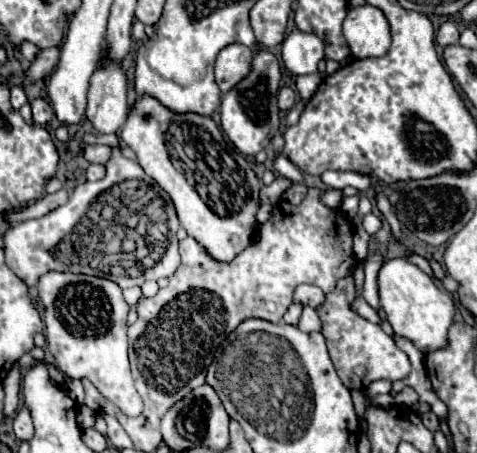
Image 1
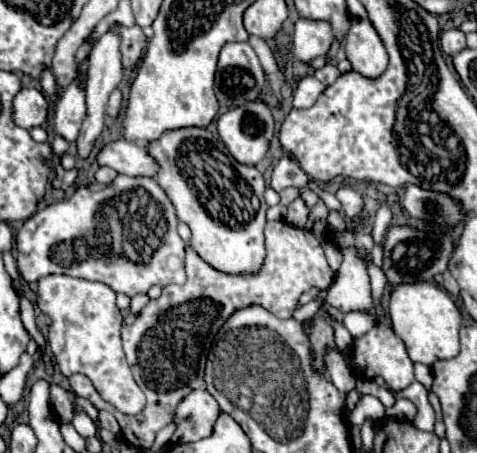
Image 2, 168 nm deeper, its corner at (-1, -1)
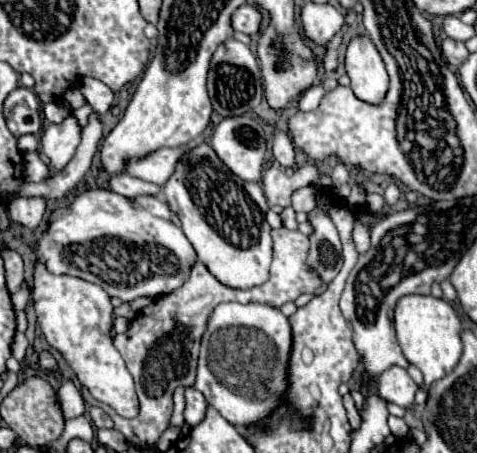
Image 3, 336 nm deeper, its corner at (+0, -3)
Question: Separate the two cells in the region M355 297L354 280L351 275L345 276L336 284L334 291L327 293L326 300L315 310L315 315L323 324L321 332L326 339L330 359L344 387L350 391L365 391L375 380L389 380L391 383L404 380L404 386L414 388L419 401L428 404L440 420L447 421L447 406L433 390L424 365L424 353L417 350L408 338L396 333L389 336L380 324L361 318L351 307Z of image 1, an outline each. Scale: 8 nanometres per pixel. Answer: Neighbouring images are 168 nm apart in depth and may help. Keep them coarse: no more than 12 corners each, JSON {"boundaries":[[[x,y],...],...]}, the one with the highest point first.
{"boundaries":[[[345,276],[315,310],[350,391],[411,372],[380,324],[352,310]],[[394,333],[396,346],[411,364],[404,386],[411,386],[419,401],[447,421],[447,406],[434,392],[424,365],[425,355]]]}

